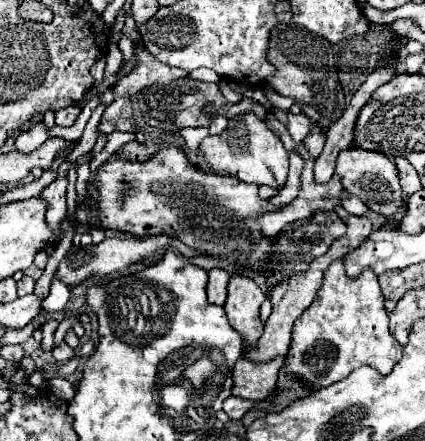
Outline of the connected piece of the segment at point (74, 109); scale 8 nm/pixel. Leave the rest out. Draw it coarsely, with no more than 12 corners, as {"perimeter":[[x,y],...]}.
{"perimeter":[[81,106],[55,112],[57,126],[73,126]]}

